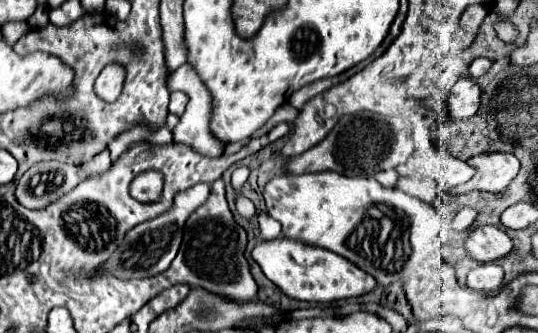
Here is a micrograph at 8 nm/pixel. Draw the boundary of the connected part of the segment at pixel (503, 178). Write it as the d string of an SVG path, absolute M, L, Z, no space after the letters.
M481 154L467 160L475 168L475 176L463 186L453 188L453 194L465 194L471 190L503 192L519 172L519 160L513 154Z

